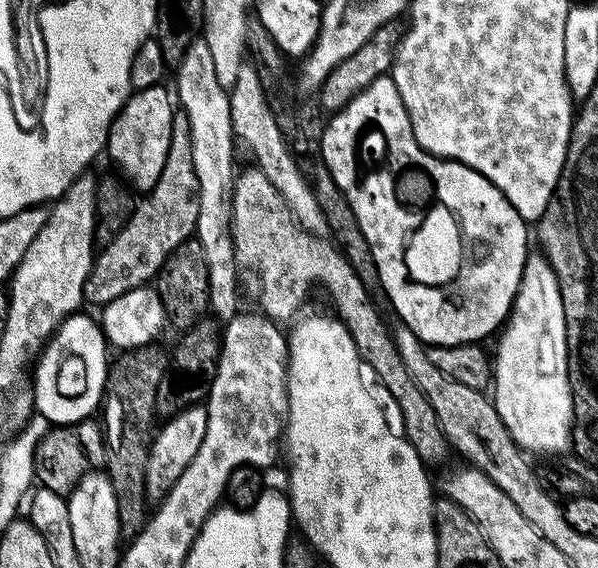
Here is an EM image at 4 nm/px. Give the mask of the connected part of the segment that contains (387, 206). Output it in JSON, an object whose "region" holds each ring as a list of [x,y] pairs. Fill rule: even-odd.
{"region":[[[383,76],[376,78],[363,91],[354,95],[352,101],[344,109],[335,111],[327,119],[324,135],[322,136],[322,156],[338,184],[338,188],[342,188],[346,200],[350,200],[350,204],[354,208],[354,216],[358,220],[362,236],[366,239],[368,247],[371,248],[371,256],[375,261],[380,287],[383,293],[386,292],[389,302],[400,316],[399,321],[411,328],[420,340],[427,345],[460,346],[462,343],[477,343],[483,341],[482,338],[490,335],[496,328],[498,330],[511,315],[512,305],[516,301],[517,292],[520,290],[525,260],[530,253],[530,247],[528,247],[529,227],[521,214],[506,200],[506,196],[500,192],[500,189],[494,183],[486,180],[477,170],[462,165],[461,162],[453,162],[442,158],[433,161],[431,158],[426,158],[424,154],[420,154],[420,151],[416,150],[414,138],[410,116],[406,112],[402,96],[398,96],[398,88],[394,84],[394,80],[390,76]],[[432,188],[434,188],[436,196],[444,196],[444,206],[446,206],[448,212],[450,212],[450,206],[458,212],[460,222],[456,222],[456,218],[452,218],[452,222],[448,222],[448,218],[436,218],[436,222],[428,222],[428,228],[424,228],[424,232],[420,234],[420,230],[418,232],[414,231],[414,228],[416,228],[416,224],[414,224],[416,214],[408,214],[408,210],[404,210],[404,214],[400,218],[400,202],[396,202],[396,194],[404,194],[404,202],[408,202],[408,194],[420,194],[420,198],[428,198],[428,194],[432,194]]]}

